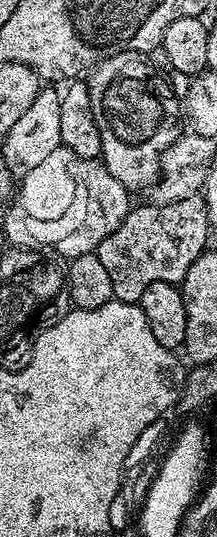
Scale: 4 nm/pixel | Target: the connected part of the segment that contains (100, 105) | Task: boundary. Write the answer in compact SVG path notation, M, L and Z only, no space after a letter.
M124 51L104 59L88 72L91 113L99 125L101 157L106 169L130 192L148 189L161 173L161 156L179 138L177 104L170 80L161 76L146 56Z

